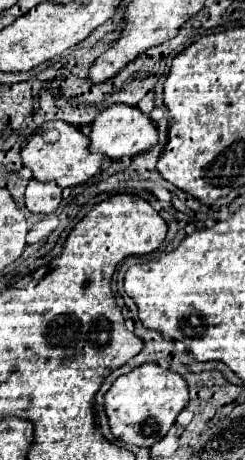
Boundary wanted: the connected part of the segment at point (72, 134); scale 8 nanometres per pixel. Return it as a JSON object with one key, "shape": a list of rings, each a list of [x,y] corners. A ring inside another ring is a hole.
{"shape":[[[45,122],[41,124],[27,144],[21,148],[23,164],[33,170],[33,178],[39,182],[55,180],[61,188],[77,186],[93,178],[103,162],[103,154],[89,152],[89,138],[79,132],[79,128],[67,124],[67,122]]]}

